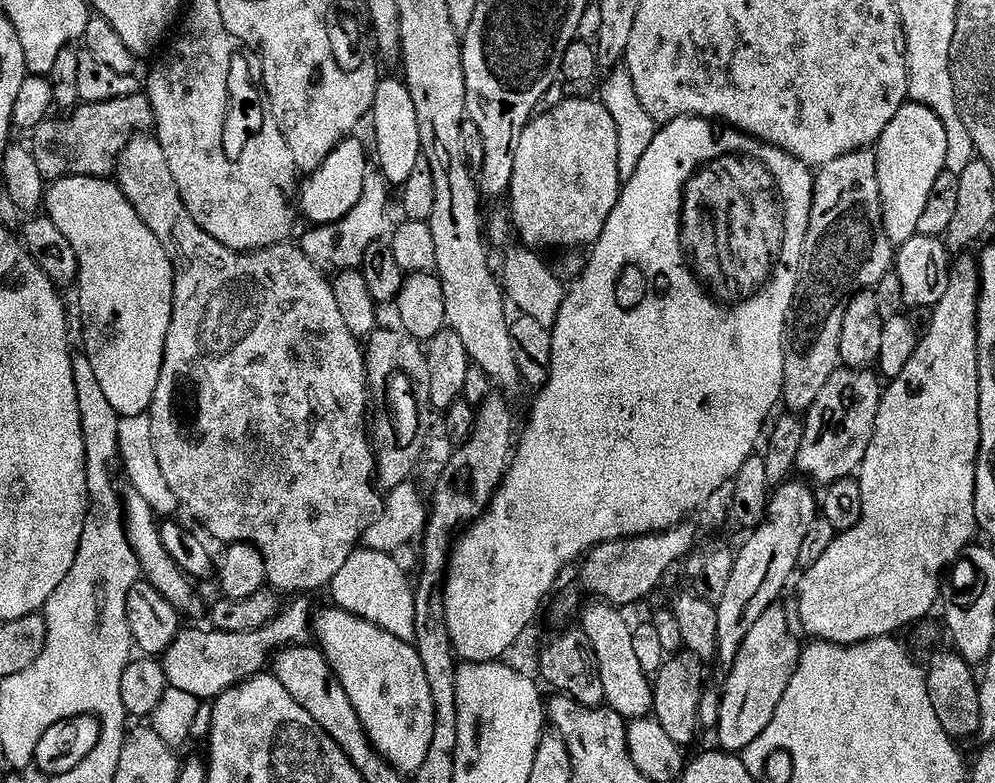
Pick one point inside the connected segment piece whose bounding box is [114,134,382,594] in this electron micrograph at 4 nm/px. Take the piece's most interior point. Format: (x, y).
(260, 421)

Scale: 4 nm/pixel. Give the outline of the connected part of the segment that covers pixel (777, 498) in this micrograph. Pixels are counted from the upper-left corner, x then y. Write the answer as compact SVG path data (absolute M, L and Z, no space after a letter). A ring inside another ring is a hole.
M796 478L789 479L771 493L768 515L758 527L751 529L749 536L752 537L736 552L730 583L715 604L718 614L716 660L724 666L731 666L734 658L738 658L738 650L742 648L742 642L746 640L746 634L750 634L754 622L758 622L758 618L762 618L762 614L779 601L776 599L783 594L792 571L797 571L798 550L806 539L806 530L810 530L810 522L818 519L817 493L815 496L807 483L799 482L804 483Z

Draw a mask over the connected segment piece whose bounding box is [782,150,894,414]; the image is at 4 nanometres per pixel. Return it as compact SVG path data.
M865 150L863 152L851 152L842 158L834 158L834 162L824 164L815 173L814 183L812 186L812 209L810 210L810 226L806 234L806 246L804 247L804 266L800 273L798 290L794 307L790 317L790 331L787 333L784 341L784 394L782 404L789 413L804 414L810 406L814 406L814 398L822 391L822 386L826 386L826 381L830 374L834 374L837 368L841 367L840 363L840 339L842 338L842 322L846 314L848 301L858 292L875 289L878 282L882 282L884 275L894 268L894 246L884 229L884 219L882 218L882 198L878 190L878 166L876 165L875 151Z

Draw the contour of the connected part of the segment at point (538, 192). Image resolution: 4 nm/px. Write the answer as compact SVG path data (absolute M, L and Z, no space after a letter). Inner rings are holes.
M599 99L592 100L564 100L561 104L553 106L549 112L541 111L533 115L524 128L522 138L518 142L518 150L514 154L514 178L510 189L512 196L512 212L510 211L510 220L520 231L520 236L525 245L533 250L545 250L544 248L564 248L560 250L580 250L585 246L591 246L596 243L596 239L602 234L610 214L620 197L622 181L618 174L618 126L614 126L614 118L610 118L610 110L600 103Z

